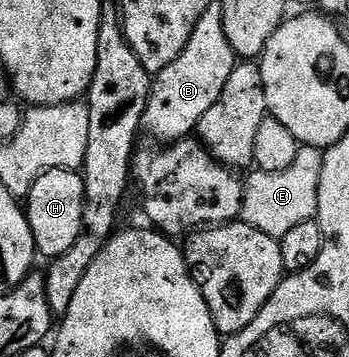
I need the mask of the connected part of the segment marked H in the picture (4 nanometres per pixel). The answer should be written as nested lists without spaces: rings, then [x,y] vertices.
[[[76,170],[46,171],[27,193],[25,209],[29,228],[33,232],[36,251],[47,260],[53,260],[73,244],[77,244],[77,236],[81,236],[81,216],[85,212],[85,184],[83,175]]]

